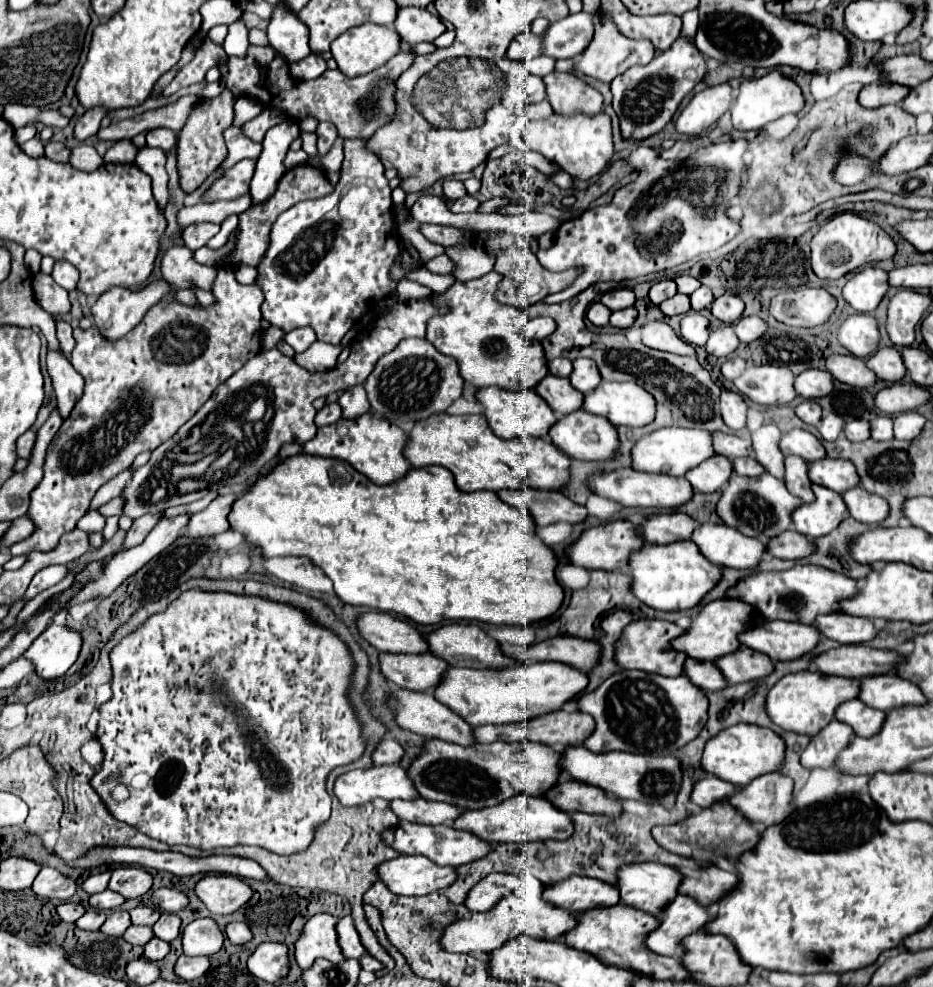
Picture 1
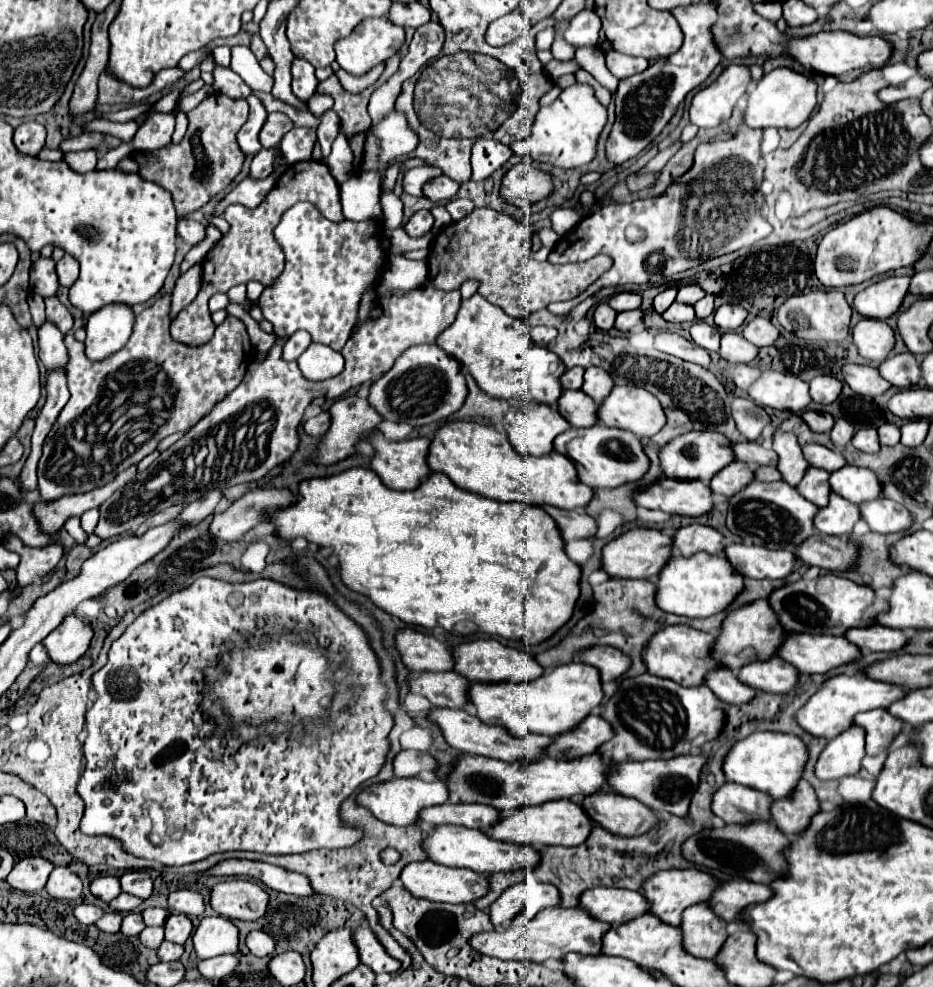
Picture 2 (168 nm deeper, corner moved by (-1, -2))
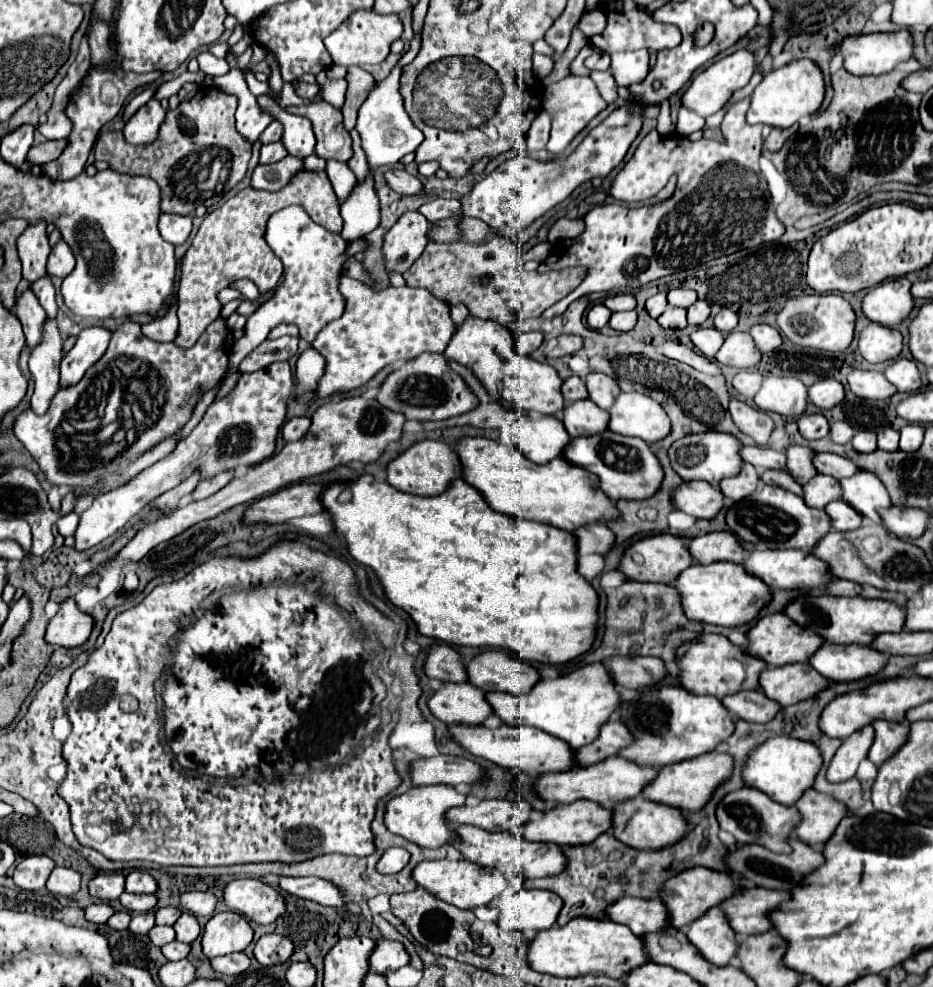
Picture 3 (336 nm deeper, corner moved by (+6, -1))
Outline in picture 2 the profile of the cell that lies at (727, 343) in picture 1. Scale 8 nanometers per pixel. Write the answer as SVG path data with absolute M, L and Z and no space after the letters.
M726 332L726 334L722 334L718 354L720 354L720 358L724 358L732 364L746 364L756 358L758 346L746 342L742 338L742 334L738 334L738 332Z

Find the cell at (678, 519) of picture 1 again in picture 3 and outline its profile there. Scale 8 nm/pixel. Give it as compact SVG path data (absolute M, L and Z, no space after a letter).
M707 533L689 541L689 551L693 555L693 563L715 563L715 561L731 561L743 563L745 549L737 541L733 533Z

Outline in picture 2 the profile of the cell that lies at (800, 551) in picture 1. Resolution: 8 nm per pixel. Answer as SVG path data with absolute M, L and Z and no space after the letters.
M814 534L806 538L806 542L796 546L794 554L808 566L818 566L828 572L842 572L854 566L854 548L856 546L852 542L842 540L838 536Z

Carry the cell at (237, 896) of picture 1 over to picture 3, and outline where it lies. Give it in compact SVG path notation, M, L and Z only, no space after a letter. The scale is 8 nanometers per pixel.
M235 879L225 887L225 905L249 921L269 925L287 911L283 895L259 879Z

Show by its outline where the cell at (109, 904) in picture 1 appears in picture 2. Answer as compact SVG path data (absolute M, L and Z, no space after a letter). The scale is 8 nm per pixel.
M122 892L118 898L114 898L112 902L108 902L108 908L110 908L110 910L116 910L116 912L120 912L120 914L126 914L126 912L132 912L140 902L142 902L140 898L134 898L134 896Z

